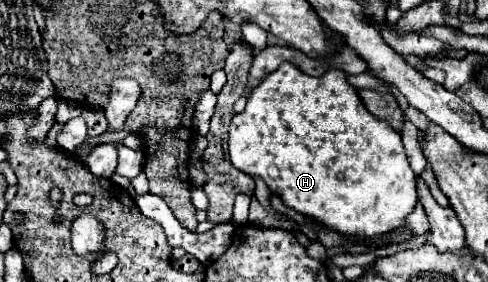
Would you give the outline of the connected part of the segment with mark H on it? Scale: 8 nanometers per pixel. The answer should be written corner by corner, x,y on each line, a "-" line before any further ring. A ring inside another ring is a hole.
290,62
280,64
278,70
268,74
252,90
244,112
234,116
228,146
230,160
238,170
262,178
270,192
280,196
288,208
340,234
364,234
372,238
392,232
402,226
418,200
416,174
408,164
400,134
368,114
358,90
348,84
344,72
334,68
324,78
314,78

